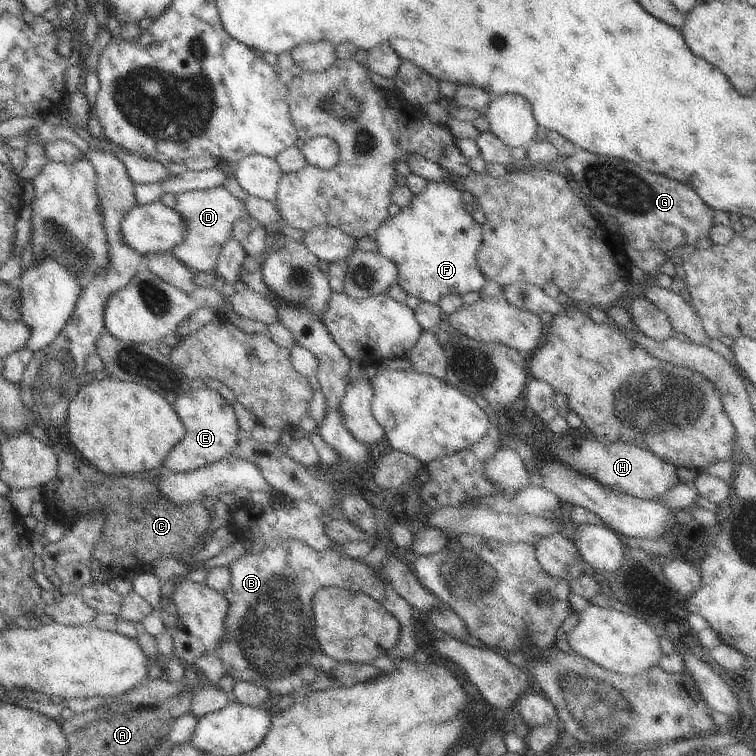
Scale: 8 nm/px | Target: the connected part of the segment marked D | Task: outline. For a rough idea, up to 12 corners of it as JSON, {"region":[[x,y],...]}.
{"region":[[226,187],[186,191],[188,222],[171,252],[193,272],[215,271],[234,222],[251,219]]}

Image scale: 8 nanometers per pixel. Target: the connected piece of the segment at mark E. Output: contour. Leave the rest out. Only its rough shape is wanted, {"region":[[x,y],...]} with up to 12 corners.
{"region":[[194,384],[173,407],[185,435],[163,472],[184,473],[230,456],[234,408]]}

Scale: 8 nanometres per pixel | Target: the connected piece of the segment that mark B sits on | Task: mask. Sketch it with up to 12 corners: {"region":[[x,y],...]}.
{"region":[[267,541],[230,564],[226,634],[192,664],[280,698],[323,654],[316,592],[387,599],[335,548]]}

